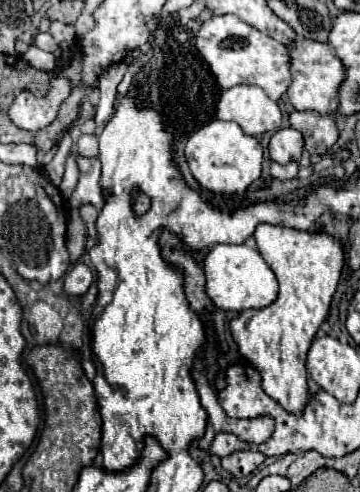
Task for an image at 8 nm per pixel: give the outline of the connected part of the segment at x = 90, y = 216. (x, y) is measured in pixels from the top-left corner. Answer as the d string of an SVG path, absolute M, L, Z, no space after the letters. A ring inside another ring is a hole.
M82 205L82 207L80 207L80 217L82 217L82 221L86 223L86 229L88 229L88 237L96 239L96 227L94 227L94 223L96 223L98 211L96 211L92 205Z

